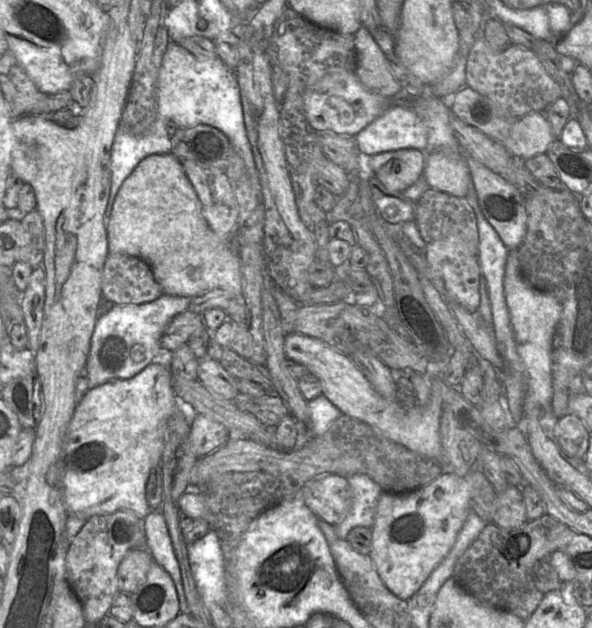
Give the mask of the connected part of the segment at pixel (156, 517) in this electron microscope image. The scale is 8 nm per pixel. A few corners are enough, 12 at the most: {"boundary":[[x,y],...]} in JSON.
{"boundary":[[161,511],[145,517],[146,548],[171,576],[180,612],[187,600],[181,571]]}

